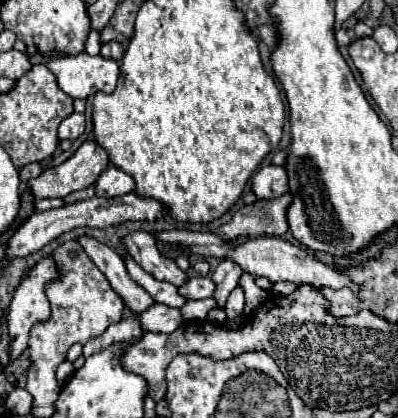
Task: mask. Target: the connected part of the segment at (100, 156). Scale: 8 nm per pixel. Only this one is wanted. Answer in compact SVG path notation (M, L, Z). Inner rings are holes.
M84 141L78 151L58 167L42 171L28 181L28 189L36 199L66 197L72 191L86 189L96 183L98 175L108 167L108 155L94 141Z

